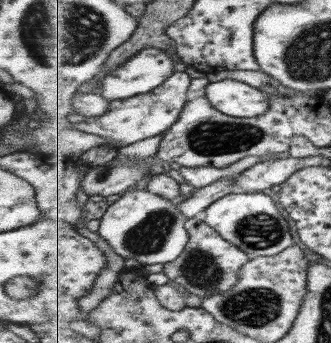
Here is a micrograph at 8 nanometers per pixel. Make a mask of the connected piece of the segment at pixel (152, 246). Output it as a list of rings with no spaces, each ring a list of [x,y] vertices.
[[[132,189],[107,208],[100,219],[98,234],[120,257],[135,259],[142,265],[167,264],[181,257],[191,238],[185,227],[189,218],[177,206],[178,202],[151,191]]]

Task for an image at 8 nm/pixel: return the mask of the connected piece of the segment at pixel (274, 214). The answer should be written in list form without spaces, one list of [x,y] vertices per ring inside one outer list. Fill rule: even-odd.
[[[233,192],[208,206],[205,222],[222,237],[241,248],[251,259],[263,256],[277,256],[293,245],[293,236],[287,218],[279,212],[271,196],[257,192]]]

